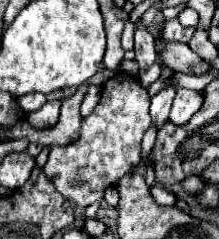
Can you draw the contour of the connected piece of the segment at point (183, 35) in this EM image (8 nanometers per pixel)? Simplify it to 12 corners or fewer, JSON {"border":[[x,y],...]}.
{"border":[[178,19],[166,23],[162,37],[188,43],[196,27],[182,27]]}

